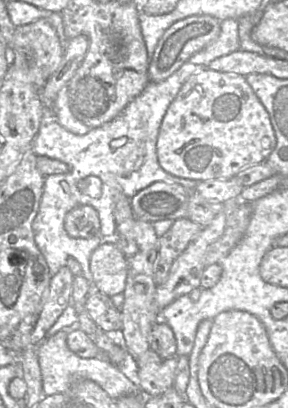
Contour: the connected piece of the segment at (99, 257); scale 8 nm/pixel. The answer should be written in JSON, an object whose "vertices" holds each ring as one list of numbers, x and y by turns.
{"vertices":[[106,239,91,254,91,283,109,297,123,293,126,286,127,262,119,244]]}

